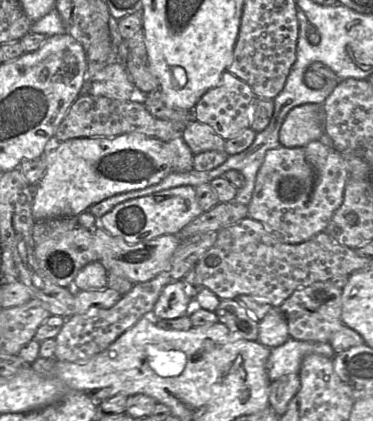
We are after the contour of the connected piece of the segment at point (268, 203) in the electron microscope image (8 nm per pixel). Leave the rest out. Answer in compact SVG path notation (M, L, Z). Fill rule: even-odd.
M321 139L302 147L271 149L257 173L248 217L262 223L280 241L300 244L326 229L343 202L349 178L343 155Z

